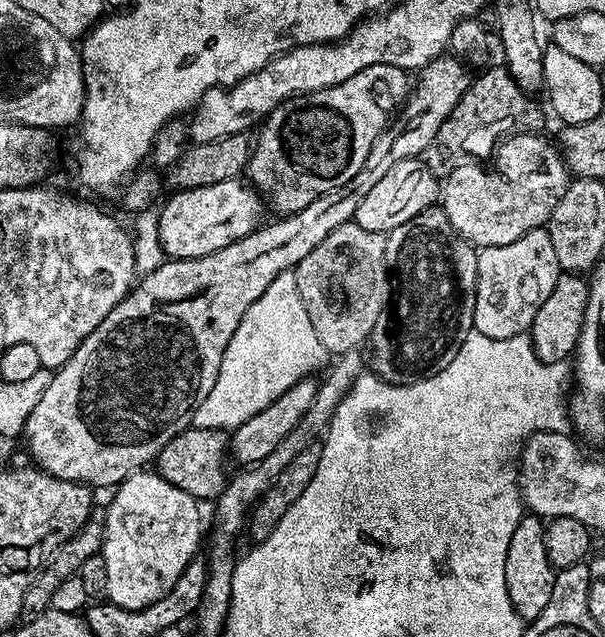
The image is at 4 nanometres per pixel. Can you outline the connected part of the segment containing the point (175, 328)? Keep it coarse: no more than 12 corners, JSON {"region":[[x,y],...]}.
{"region":[[416,74],[351,183],[166,259],[50,376],[23,438],[116,487],[211,395],[247,307],[469,90]]}

